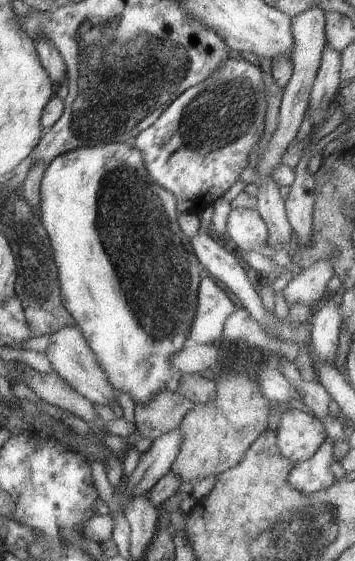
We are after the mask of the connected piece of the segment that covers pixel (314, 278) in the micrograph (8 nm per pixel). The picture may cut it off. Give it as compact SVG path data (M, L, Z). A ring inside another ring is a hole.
M329 258L317 260L311 268L307 270L297 270L294 277L288 282L283 291L283 300L291 308L291 304L302 304L311 308L313 312L317 310L319 300L325 296L327 282L335 275L333 262Z

